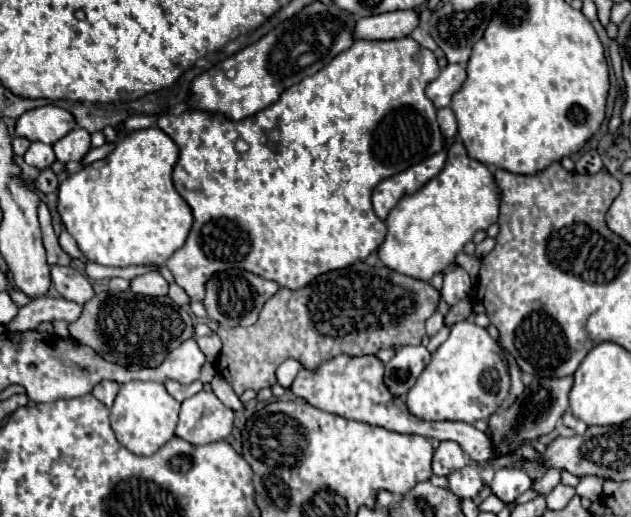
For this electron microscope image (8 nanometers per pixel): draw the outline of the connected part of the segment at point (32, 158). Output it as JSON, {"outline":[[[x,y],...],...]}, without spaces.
{"outline":[[[34,141],[28,147],[28,151],[24,153],[24,161],[36,169],[46,169],[54,159],[56,159],[56,155],[52,151],[52,145],[46,145],[40,141]]]}

